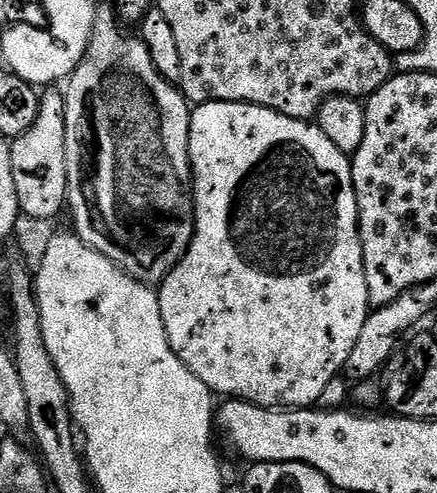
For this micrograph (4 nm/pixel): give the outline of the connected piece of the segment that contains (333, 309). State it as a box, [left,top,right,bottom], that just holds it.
[157,100,369,410]

